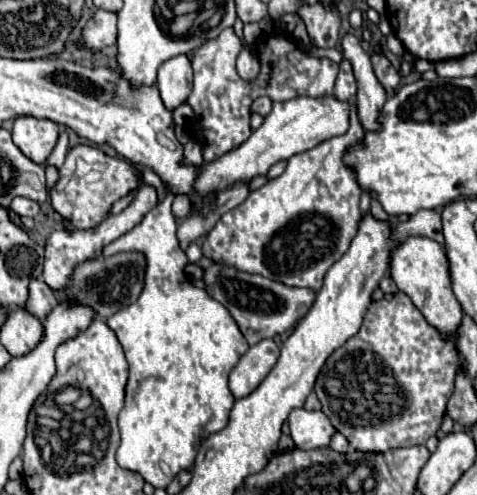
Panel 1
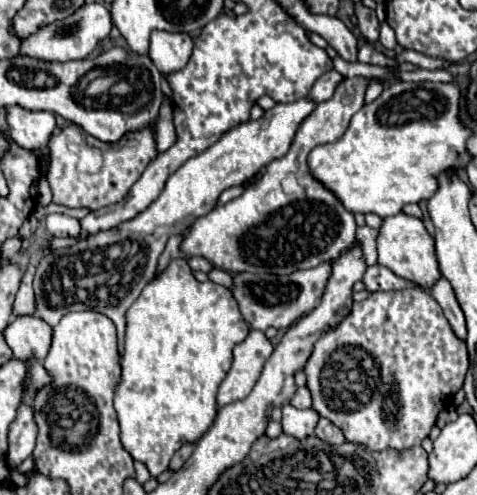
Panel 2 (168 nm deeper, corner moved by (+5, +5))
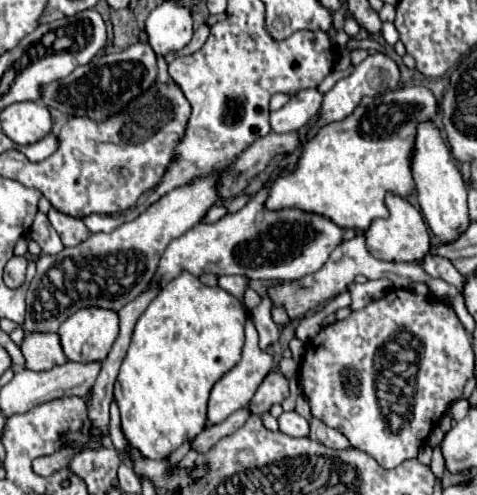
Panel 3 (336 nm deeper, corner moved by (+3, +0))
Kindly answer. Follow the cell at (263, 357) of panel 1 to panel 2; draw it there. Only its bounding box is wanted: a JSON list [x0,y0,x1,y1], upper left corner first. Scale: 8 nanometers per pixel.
[216,330,274,408]

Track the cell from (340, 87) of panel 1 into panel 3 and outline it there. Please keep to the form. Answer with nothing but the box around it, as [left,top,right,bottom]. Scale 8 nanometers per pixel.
[270,89,322,133]

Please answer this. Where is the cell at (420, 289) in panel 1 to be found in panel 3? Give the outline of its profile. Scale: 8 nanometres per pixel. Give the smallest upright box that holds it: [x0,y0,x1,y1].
[364,193,430,263]

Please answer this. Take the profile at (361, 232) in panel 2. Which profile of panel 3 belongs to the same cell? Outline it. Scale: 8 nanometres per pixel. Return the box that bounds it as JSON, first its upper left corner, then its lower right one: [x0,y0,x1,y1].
[266,235,460,321]

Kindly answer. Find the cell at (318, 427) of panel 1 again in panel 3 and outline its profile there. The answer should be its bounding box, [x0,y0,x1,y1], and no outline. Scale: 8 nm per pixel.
[278,411,310,437]

